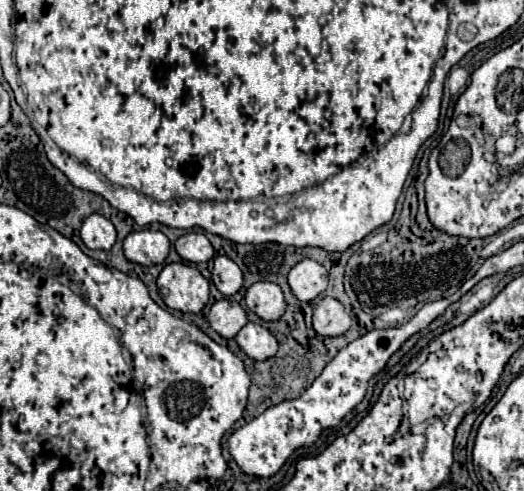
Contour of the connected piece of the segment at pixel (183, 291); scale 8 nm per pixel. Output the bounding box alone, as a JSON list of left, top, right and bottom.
[157,263,209,313]

